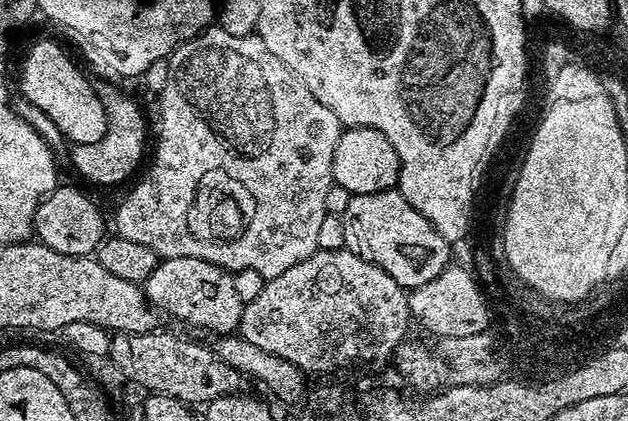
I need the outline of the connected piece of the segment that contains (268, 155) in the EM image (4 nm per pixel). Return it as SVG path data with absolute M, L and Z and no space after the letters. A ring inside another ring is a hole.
M206 27L206 28L204 28L204 29L202 29L202 30L201 30L201 32L200 32L200 33L198 33L198 34L197 34L197 36L196 36L196 37L192 37L192 39L190 39L190 40L189 40L189 41L183 41L183 42L181 42L181 44L180 44L180 45L178 45L178 46L177 46L177 48L176 48L176 49L174 49L174 50L173 50L173 52L172 52L172 53L170 53L170 54L169 54L169 56L168 56L168 58L167 58L167 64L166 64L166 65L165 65L165 79L164 79L164 83L163 83L163 87L162 87L162 89L161 89L161 91L160 91L160 92L159 92L159 98L161 98L161 138L159 138L159 139L158 139L158 141L157 141L157 150L155 150L155 151L154 151L154 153L153 153L153 166L151 166L151 167L150 167L150 169L149 169L149 174L147 174L147 175L146 175L146 177L145 177L145 178L143 178L143 179L142 179L142 181L141 181L141 182L139 182L139 183L138 183L138 185L137 185L137 186L135 186L135 187L134 187L134 189L133 189L133 190L131 190L131 191L130 191L130 193L129 193L129 194L127 194L127 195L126 195L126 197L125 197L125 202L123 202L123 203L122 203L122 205L121 205L121 206L119 206L119 207L118 207L118 209L117 209L117 229L116 229L116 232L117 232L117 233L118 233L118 234L120 234L120 236L122 236L122 237L126 237L126 238L127 238L127 239L131 239L131 243L143 243L143 247L151 247L151 251L155 251L155 252L156 252L156 253L157 253L157 255L158 255L158 258L161 258L161 259L164 259L164 258L166 258L166 257L190 257L190 258L191 258L191 259L203 259L203 260L204 260L204 261L210 261L210 262L211 262L211 263L215 263L215 264L216 264L216 265L218 265L218 267L219 267L219 268L221 268L221 269L228 269L228 270L230 270L230 271L238 271L238 270L237 270L237 269L254 269L254 271L255 271L255 272L257 272L257 273L258 273L258 275L259 275L259 276L261 276L261 279L268 279L268 278L271 278L271 277L278 277L278 276L279 276L279 275L283 275L283 271L287 271L287 270L288 270L288 269L290 269L290 268L291 268L291 267L295 267L295 265L296 265L296 264L297 264L297 263L299 263L299 262L300 262L300 261L305 261L305 260L306 260L306 259L308 259L308 257L310 257L310 255L312 255L312 254L313 254L313 253L315 253L315 252L317 252L317 250L318 250L318 248L319 248L319 242L317 242L317 240L319 240L319 239L320 239L320 237L321 237L321 228L323 228L323 227L324 227L324 225L325 225L325 220L327 220L327 214L326 214L326 212L325 212L325 204L326 204L326 203L327 203L327 191L328 191L328 190L329 190L329 188L330 188L330 187L332 187L332 186L333 186L333 185L334 185L334 184L333 184L333 156L334 156L334 155L335 155L335 147L336 147L336 146L337 146L337 140L338 140L338 139L339 139L339 138L341 138L341 135L342 135L342 132L343 132L343 126L342 126L342 123L341 123L341 121L340 121L340 120L339 120L339 119L338 119L338 117L336 117L336 116L335 116L335 115L334 115L334 113L333 113L333 112L331 112L331 110L330 110L330 109L328 109L328 108L327 108L327 107L323 107L323 103L319 103L319 99L315 99L315 95L311 95L311 91L307 91L307 87L303 87L303 83L302 83L302 82L301 82L301 80L300 80L300 79L298 79L298 78L297 78L297 76L295 76L295 74L293 74L293 73L292 73L292 71L291 71L291 70L289 70L289 69L288 69L288 68L287 68L287 67L283 67L283 63L279 63L279 59L275 59L275 55L271 55L271 51L267 51L267 47L266 47L266 46L265 46L265 44L264 44L264 43L263 43L263 39L262 39L262 38L261 38L261 37L258 37L258 36L256 36L256 35L254 35L254 36L251 36L251 37L240 37L240 36L239 36L239 35L227 35L227 31L223 31L223 30L222 30L222 29L221 29L221 28L219 28L219 27ZM249 195L251 195L251 197L253 197L253 199L251 199L251 201L253 201L253 203L251 203L251 205L253 205L253 207L243 207L243 209L239 209L239 203L241 203L241 201L245 201L245 199L247 199L247 197L249 197Z

